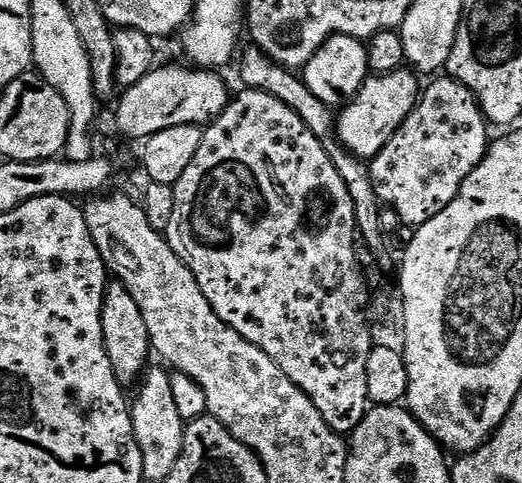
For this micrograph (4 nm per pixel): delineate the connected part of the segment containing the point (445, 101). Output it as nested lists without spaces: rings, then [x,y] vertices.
[[[453,78],[445,79],[434,80],[427,88],[425,85],[424,95],[419,99],[410,117],[394,133],[386,149],[373,157],[376,166],[380,166],[380,176],[370,176],[370,185],[374,187],[377,199],[383,205],[386,203],[404,223],[411,226],[428,222],[436,213],[443,212],[462,189],[468,174],[472,174],[472,170],[476,170],[478,163],[486,156],[488,121],[482,115],[478,101],[474,99],[474,94],[469,88]]]

